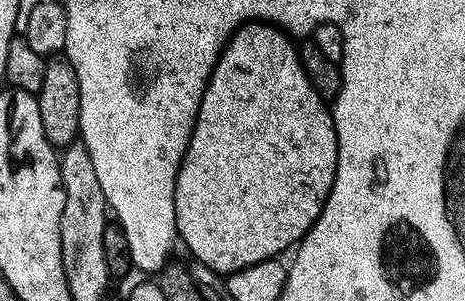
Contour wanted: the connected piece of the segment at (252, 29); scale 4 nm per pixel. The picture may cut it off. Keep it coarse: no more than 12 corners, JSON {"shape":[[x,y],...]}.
{"shape":[[225,43],[175,181],[222,277],[300,243],[337,134],[298,44]]}

